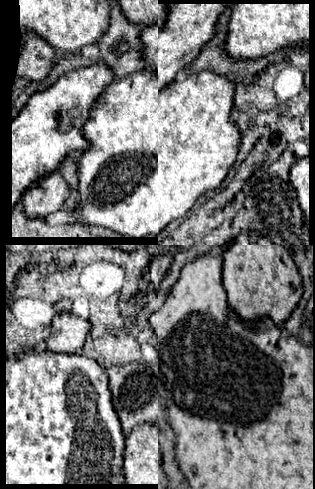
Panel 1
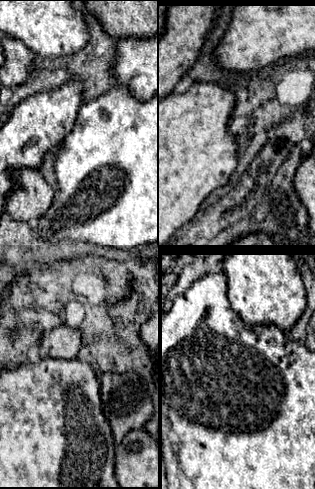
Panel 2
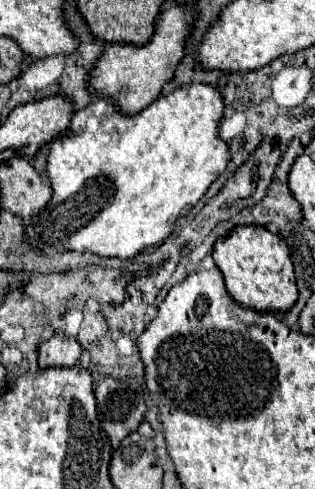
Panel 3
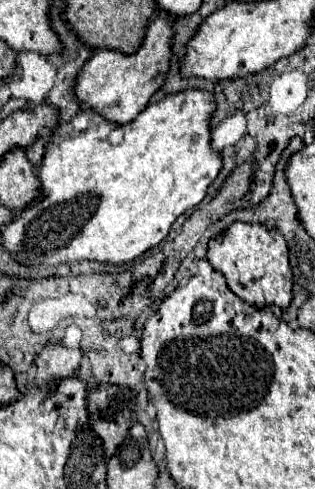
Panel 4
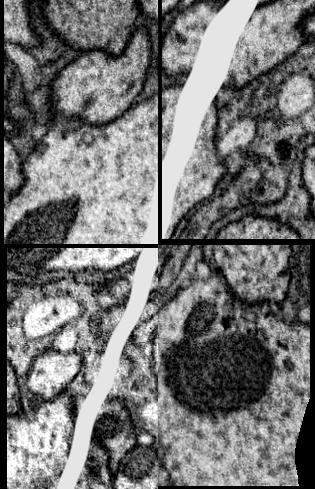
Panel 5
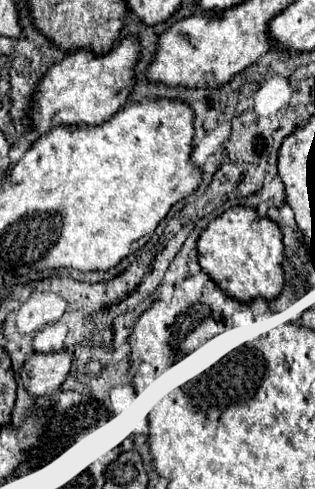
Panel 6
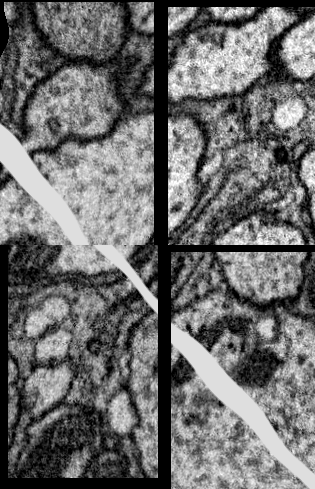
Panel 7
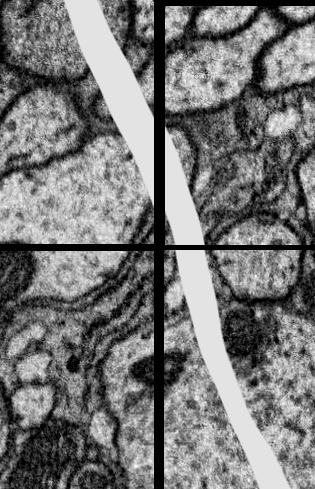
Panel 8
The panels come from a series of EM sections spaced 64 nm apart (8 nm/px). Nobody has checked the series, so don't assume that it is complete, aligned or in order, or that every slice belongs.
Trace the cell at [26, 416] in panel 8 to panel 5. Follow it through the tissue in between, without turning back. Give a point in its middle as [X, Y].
[51, 373]

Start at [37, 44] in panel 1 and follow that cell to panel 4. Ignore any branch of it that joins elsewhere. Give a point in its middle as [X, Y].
[2, 63]

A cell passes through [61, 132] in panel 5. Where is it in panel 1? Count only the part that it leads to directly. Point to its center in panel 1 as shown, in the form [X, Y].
[157, 148]

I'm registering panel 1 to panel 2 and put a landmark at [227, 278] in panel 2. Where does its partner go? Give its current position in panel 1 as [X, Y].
[221, 268]

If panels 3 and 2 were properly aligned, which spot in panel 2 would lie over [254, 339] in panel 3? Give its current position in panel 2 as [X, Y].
[258, 349]

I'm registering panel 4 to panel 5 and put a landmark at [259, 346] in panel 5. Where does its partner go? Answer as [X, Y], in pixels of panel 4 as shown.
[258, 347]

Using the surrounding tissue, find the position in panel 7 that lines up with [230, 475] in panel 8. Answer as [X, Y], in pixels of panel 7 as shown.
[235, 482]

